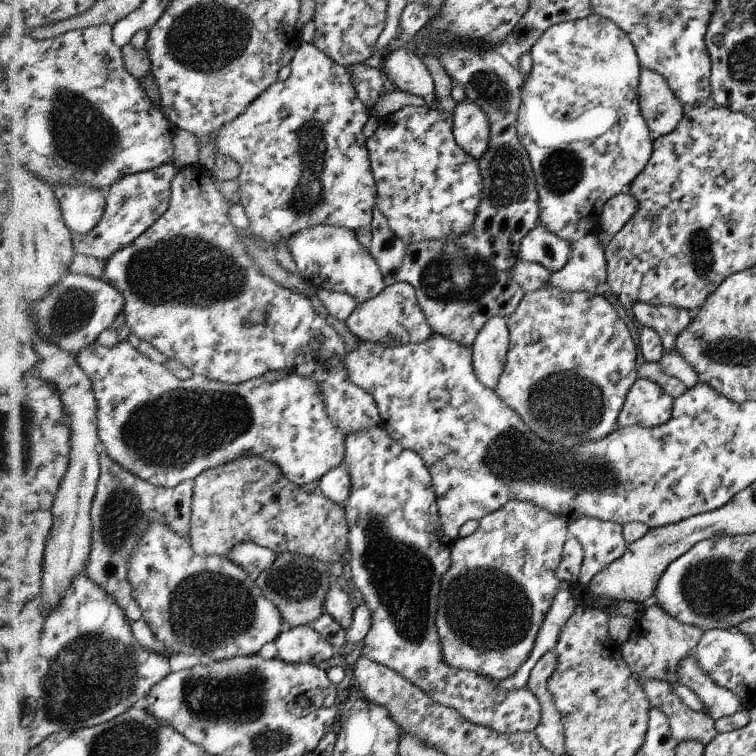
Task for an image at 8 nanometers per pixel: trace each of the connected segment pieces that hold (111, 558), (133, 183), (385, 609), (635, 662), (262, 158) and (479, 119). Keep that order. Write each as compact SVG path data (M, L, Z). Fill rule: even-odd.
M105 451L101 456L102 478L93 506L94 546L88 575L106 588L117 599L118 604L126 610L126 615L133 623L134 634L142 646L158 650L160 654L171 655L161 640L158 640L153 626L146 619L145 611L138 602L133 583L130 582L130 562L142 546L142 536L150 530L155 522L162 522L172 530L192 539L195 481L182 482L176 488L162 488L140 478L134 472L126 470L118 461Z
M172 162L148 172L128 174L122 178L108 191L106 212L102 222L88 234L76 234L74 248L78 253L109 261L114 254L134 244L169 212L173 201L174 180L180 173L177 164Z
M380 424L372 427L368 430L360 430L360 432L352 432L352 434L345 434L345 460L342 464L347 468L352 479L352 488L350 489L349 497L345 504L345 515L349 521L349 550L348 558L350 561L350 570L352 570L352 579L355 586L357 586L362 594L362 600L366 604L366 608L370 610L370 614L373 616L373 624L369 633L363 638L364 647L361 650L361 656L366 656L374 662L380 662L384 666L388 666L390 670L397 671L398 674L403 675L406 679L409 679L411 683L414 683L417 687L421 687L426 694L429 694L434 702L454 708L461 713L462 718L473 722L476 726L487 726L492 730L497 730L501 733L525 733L533 731L541 722L542 713L540 700L537 695L530 690L528 686L524 688L516 688L516 690L503 690L500 688L498 682L492 681L488 676L482 676L482 674L476 674L472 670L462 670L459 667L452 667L446 662L444 656L444 650L441 646L441 638L437 633L437 610L440 603L438 598L441 592L441 580L448 572L452 561L452 544L453 541L447 535L441 527L440 510L437 506L436 489L433 486L433 477L430 474L429 467L425 465L424 459L417 453L417 451L410 450L407 447L403 447L401 443L395 440L385 427Z
M649 602L632 627L628 640L621 646L621 653L637 675L639 683L644 682L644 679L677 682L678 666L693 654L704 634L700 626L680 622L668 611L662 610L662 606Z
M302 43L298 49L297 56L289 64L291 73L286 80L278 81L270 86L265 93L262 93L258 100L250 106L250 110L246 114L242 114L242 118L238 118L236 122L230 122L230 126L226 126L224 130L216 133L216 146L218 152L222 155L228 155L235 158L242 164L244 168L240 176L240 194L241 202L245 207L247 216L250 221L250 229L252 233L260 238L260 242L264 240L272 249L279 247L279 243L292 241L301 230L312 228L318 225L334 225L338 227L352 228L358 230L368 226L373 221L373 210L377 204L377 181L373 174L372 160L368 160L368 150L366 150L366 140L362 134L364 124L368 122L368 114L366 114L366 105L360 98L351 81L350 73L347 68L339 66L329 56L320 52L310 43Z
M464 100L453 111L453 134L458 146L477 160L484 156L490 142L490 122L488 116L478 108L478 104Z

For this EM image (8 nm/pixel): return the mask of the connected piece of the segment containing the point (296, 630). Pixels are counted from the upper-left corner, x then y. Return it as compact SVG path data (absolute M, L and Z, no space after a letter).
M310 625L290 627L290 630L282 631L274 641L276 656L287 663L320 665L320 662L332 658L336 653L333 646Z

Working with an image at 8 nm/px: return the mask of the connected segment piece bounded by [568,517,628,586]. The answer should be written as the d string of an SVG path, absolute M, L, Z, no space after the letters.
M582 517L577 518L574 522L568 523L568 535L579 539L584 546L585 558L581 566L578 580L580 586L586 586L593 577L605 569L606 566L617 561L628 548L624 535L624 526L621 523L605 521L599 518Z

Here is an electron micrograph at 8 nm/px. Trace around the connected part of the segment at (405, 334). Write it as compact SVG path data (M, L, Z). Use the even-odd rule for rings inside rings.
M396 283L385 287L381 293L363 303L357 303L354 312L345 320L348 330L362 342L378 342L382 346L402 346L421 343L433 336L425 312L417 301L417 289L410 283Z

